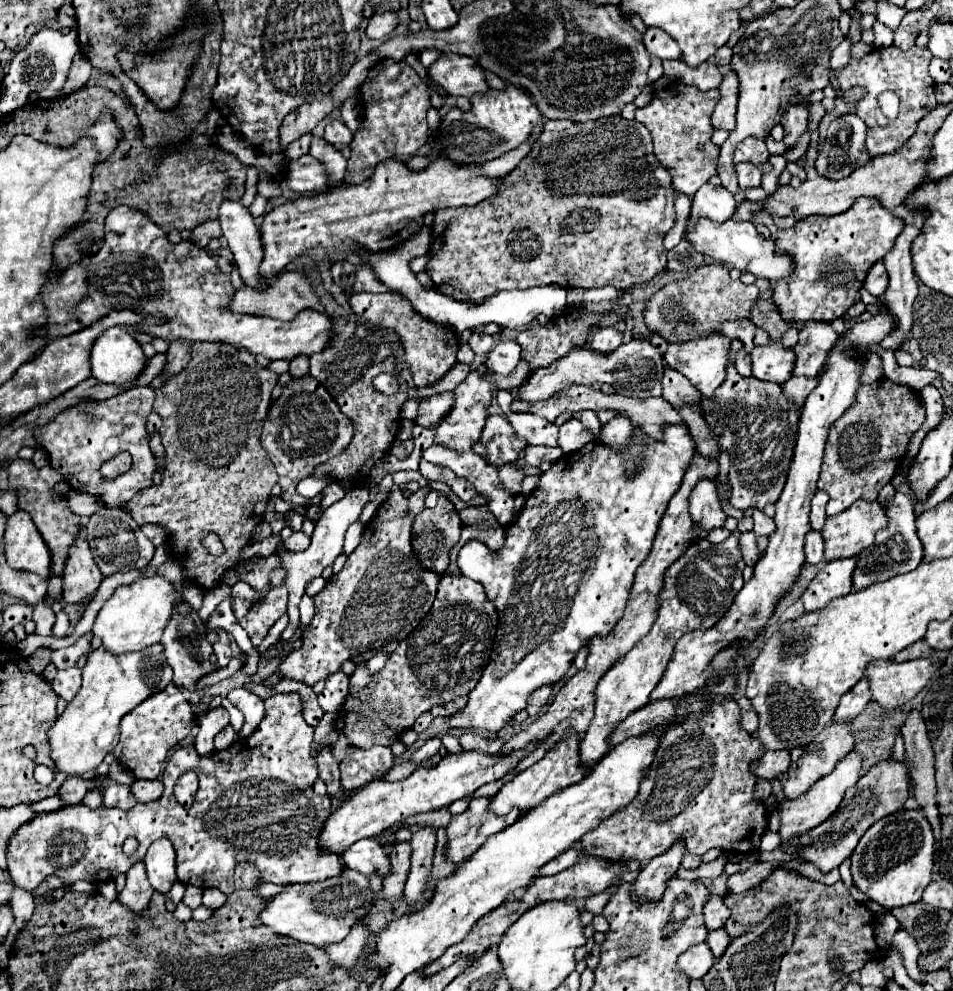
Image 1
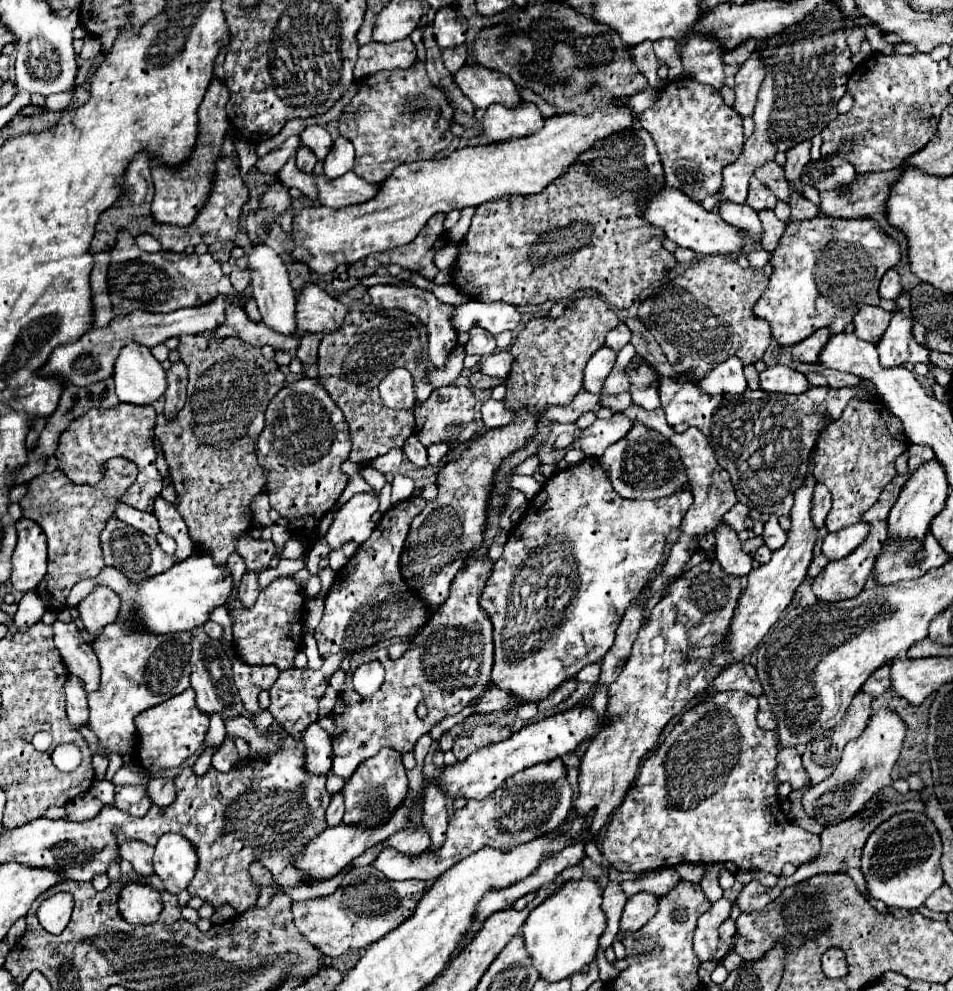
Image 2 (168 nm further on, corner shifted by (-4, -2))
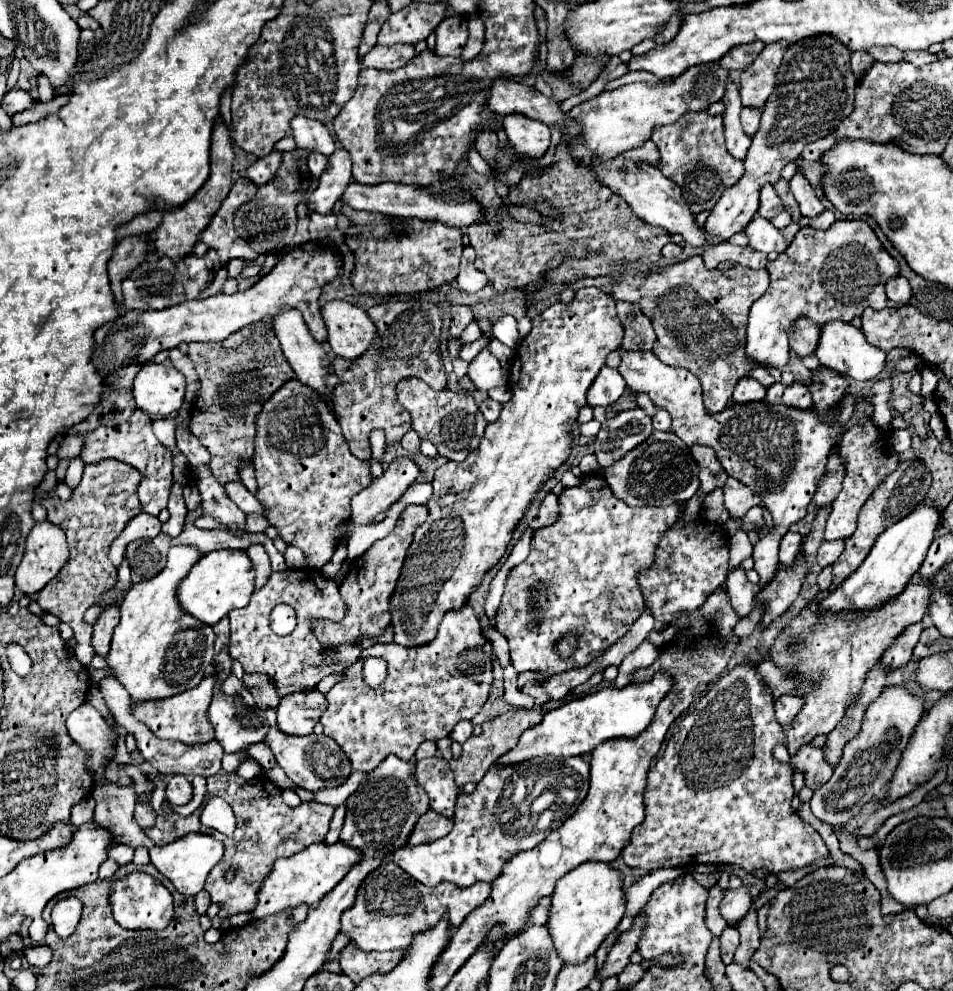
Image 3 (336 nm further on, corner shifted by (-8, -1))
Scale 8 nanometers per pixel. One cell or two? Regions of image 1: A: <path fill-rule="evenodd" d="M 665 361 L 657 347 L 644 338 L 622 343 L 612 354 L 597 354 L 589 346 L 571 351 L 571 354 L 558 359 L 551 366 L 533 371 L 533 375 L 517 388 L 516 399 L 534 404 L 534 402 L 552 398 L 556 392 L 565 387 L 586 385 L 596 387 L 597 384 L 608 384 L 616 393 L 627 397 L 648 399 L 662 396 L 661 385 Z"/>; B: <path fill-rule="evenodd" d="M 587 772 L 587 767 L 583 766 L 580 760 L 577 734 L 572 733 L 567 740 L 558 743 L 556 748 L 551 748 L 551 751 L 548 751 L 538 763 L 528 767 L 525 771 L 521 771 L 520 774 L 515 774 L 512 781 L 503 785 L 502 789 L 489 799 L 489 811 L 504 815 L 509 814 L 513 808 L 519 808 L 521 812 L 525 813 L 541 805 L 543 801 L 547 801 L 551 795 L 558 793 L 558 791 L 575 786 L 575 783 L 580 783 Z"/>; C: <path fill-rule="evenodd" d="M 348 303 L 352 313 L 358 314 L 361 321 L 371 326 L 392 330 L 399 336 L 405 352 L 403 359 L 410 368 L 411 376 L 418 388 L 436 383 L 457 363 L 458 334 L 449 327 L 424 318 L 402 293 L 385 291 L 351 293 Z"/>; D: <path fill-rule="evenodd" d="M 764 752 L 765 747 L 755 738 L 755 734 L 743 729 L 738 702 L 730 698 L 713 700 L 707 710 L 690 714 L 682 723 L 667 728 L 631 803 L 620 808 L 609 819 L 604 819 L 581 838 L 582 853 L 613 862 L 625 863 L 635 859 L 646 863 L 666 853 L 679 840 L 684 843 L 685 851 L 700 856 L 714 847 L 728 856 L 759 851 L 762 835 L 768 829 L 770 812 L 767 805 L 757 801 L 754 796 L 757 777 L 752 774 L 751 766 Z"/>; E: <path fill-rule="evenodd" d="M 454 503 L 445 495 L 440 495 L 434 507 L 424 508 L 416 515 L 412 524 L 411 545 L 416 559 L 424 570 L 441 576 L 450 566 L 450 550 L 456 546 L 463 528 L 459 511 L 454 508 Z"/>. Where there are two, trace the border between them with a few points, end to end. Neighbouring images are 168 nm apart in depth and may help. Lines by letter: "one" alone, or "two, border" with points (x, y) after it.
A: one
B: one
C: one
D: one
E: one

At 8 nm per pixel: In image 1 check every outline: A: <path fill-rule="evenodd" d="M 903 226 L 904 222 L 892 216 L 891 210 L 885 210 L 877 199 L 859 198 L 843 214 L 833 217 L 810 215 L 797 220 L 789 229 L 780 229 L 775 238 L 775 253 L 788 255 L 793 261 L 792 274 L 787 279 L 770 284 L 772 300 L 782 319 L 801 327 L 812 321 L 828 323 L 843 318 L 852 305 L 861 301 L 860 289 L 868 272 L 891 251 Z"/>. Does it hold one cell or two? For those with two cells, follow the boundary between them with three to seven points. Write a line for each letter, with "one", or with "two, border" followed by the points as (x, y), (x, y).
A: one

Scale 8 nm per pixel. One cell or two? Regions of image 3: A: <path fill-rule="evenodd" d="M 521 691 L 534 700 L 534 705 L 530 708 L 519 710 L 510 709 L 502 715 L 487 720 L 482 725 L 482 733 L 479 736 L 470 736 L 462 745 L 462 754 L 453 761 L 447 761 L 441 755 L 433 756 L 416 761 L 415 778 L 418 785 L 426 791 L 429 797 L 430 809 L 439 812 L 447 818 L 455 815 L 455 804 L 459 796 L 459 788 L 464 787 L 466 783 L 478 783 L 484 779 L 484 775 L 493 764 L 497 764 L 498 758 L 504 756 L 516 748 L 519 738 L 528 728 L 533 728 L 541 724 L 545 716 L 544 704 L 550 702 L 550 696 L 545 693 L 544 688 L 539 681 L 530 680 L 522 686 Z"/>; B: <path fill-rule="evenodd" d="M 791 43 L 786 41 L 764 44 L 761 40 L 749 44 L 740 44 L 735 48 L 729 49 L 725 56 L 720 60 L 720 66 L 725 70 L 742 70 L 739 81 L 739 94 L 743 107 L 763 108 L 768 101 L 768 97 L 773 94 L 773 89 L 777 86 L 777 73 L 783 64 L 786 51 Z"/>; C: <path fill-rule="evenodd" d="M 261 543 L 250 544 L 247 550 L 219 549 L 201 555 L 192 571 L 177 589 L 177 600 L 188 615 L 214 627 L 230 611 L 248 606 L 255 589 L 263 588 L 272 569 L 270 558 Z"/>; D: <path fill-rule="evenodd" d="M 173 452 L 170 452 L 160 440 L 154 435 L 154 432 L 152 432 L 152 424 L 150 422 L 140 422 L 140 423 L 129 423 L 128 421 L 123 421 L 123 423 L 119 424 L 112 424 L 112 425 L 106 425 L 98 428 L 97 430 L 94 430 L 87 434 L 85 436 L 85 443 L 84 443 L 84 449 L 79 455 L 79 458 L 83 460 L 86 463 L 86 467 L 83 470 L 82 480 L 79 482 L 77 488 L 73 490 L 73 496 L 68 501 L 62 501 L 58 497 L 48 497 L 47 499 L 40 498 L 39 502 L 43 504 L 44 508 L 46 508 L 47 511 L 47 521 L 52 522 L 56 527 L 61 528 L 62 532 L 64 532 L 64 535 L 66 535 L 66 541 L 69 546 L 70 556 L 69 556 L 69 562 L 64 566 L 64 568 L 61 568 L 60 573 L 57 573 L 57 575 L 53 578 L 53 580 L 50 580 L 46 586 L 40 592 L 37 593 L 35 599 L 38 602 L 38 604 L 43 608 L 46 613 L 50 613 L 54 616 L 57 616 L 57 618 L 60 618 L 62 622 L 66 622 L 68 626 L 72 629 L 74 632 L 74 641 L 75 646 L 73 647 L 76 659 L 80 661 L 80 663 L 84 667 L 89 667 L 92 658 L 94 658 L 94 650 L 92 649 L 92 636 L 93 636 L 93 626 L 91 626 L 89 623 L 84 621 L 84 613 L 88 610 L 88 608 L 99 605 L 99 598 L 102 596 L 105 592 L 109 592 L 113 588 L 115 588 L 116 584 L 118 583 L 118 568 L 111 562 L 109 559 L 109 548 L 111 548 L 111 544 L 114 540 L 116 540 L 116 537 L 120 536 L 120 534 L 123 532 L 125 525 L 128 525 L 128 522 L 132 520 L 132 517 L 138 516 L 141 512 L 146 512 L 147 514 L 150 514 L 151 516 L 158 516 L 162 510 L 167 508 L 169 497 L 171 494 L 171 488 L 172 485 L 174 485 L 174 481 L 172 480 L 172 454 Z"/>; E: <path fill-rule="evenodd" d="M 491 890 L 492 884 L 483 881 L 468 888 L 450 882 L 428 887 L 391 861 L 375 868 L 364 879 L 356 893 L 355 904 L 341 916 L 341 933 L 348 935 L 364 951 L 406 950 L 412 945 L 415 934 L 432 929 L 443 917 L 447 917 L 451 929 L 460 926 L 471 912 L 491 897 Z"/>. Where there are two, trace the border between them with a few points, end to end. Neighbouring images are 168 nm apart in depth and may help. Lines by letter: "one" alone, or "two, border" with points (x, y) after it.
A: two, border (449, 761), (448, 766), (452, 771), (455, 783), (459, 787)
B: two, border (767, 45), (755, 58), (742, 71)
C: two, border (245, 550), (254, 570), (255, 588)
D: two, border (86, 465), (106, 457), (114, 457), (131, 465), (139, 473), (136, 494), (143, 511)
E: one

